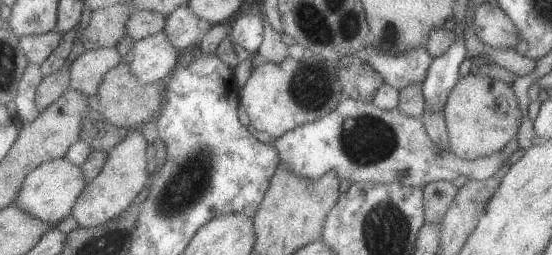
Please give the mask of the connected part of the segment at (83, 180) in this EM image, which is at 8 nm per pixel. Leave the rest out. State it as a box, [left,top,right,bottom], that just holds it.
[18,158,88,224]

